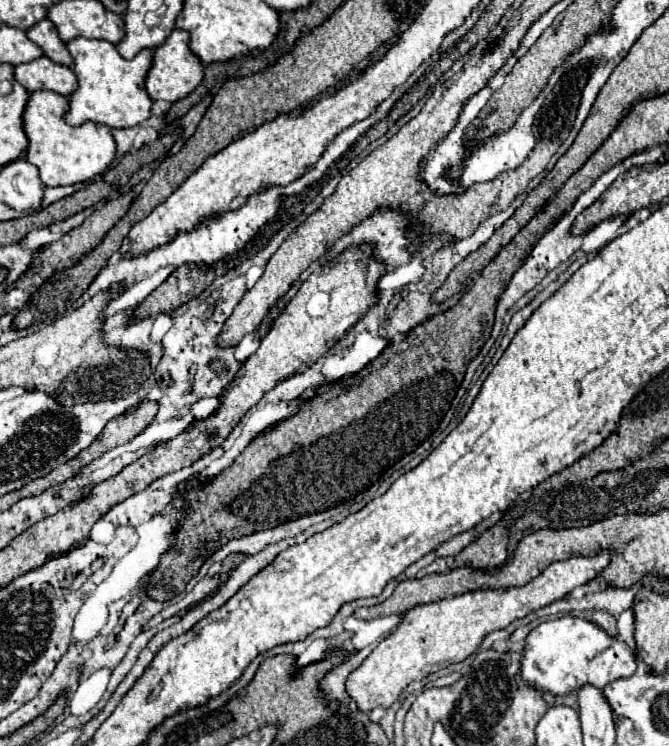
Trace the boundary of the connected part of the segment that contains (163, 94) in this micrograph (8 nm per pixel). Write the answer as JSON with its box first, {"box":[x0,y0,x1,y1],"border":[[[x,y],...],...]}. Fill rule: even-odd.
{"box":[145,29,205,103],"border":[[[175,29],[169,35],[169,39],[161,47],[157,47],[153,53],[153,65],[151,65],[147,81],[145,81],[147,93],[151,99],[163,99],[163,101],[175,103],[175,101],[187,97],[203,81],[203,75],[205,75],[203,69],[205,69],[205,65],[189,49],[189,33]]]}

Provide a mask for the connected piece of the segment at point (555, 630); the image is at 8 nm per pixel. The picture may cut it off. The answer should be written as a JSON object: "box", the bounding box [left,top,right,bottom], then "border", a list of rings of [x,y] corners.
{"box":[521,617,637,697],"border":[[[561,617],[535,627],[525,641],[521,653],[521,677],[525,685],[555,697],[565,697],[571,691],[579,691],[585,683],[603,689],[607,683],[631,677],[637,669],[633,647],[617,641],[601,631],[597,625],[579,617]]]}

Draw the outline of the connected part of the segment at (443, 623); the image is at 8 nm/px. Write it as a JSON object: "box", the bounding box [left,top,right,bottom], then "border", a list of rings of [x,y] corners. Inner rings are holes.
{"box":[345,551,609,713],"border":[[[609,551],[595,557],[571,557],[567,561],[551,563],[543,573],[523,587],[509,589],[479,589],[451,599],[441,599],[433,603],[421,603],[401,615],[397,629],[385,637],[371,655],[349,673],[345,681],[345,691],[359,711],[367,713],[377,707],[391,707],[401,691],[429,673],[449,667],[453,663],[469,657],[481,643],[481,639],[495,631],[507,627],[511,621],[525,617],[553,601],[563,599],[571,589],[589,583],[609,565]]]}

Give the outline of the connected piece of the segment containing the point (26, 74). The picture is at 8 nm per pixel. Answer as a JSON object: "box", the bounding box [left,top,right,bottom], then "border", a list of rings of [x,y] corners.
{"box":[15,57,75,97],"border":[[[39,57],[31,63],[23,63],[15,67],[15,79],[27,91],[55,91],[59,95],[69,97],[75,91],[75,73],[59,63],[53,63],[49,57]]]}

